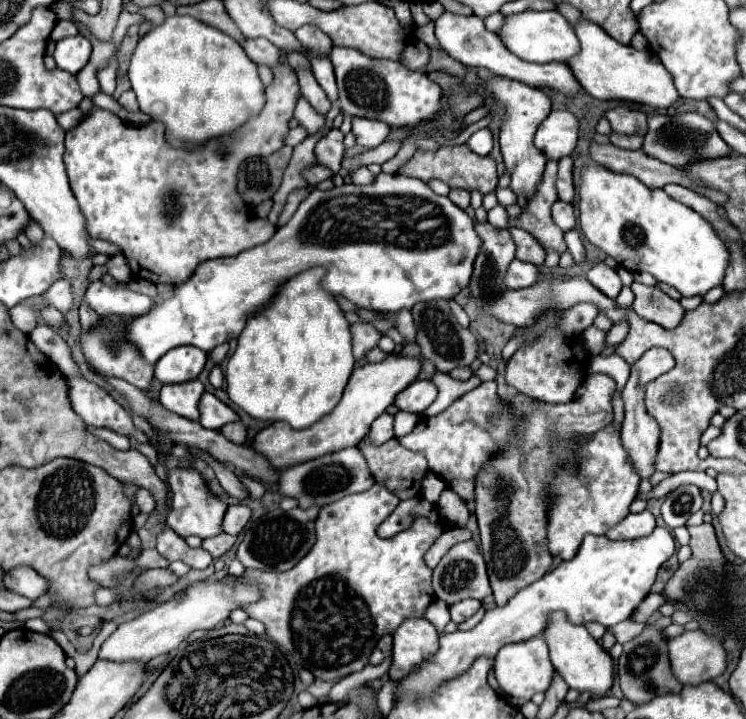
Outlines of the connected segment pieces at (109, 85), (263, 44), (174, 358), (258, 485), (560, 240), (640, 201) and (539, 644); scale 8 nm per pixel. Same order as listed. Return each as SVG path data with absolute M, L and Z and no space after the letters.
M114 59L108 67L98 71L98 81L100 81L100 87L106 95L114 93L114 89L116 89L116 61Z
M246 39L242 43L242 47L244 47L246 55L256 65L266 65L270 69L282 65L282 61L280 61L280 49L274 43L266 41L266 39Z
M186 345L186 347L172 349L154 365L154 369L156 369L154 377L162 385L192 381L202 373L206 359L208 359L208 355L198 347Z
M246 475L239 476L238 478L246 485L251 498L260 499L264 495L265 487L260 481L251 479Z
M548 161L546 169L542 173L542 181L538 183L538 189L532 199L528 199L528 205L522 209L518 217L508 217L510 227L520 227L536 237L536 241L548 251L556 251L562 255L566 251L564 231L554 225L554 219L550 217L550 209L554 201L558 201L558 191L554 189L558 179L558 161Z
M590 165L582 171L578 195L578 219L582 233L592 245L614 257L618 265L626 267L632 273L648 271L658 281L676 287L682 293L682 297L704 295L710 289L722 285L726 267L730 263L730 251L724 245L724 241L716 235L712 225L702 221L702 217L698 217L694 209L670 199L670 195L666 195L662 189L652 191L636 177L612 173L602 165Z
M532 637L522 643L506 645L498 651L494 661L494 677L508 697L532 699L534 693L542 693L548 689L552 673L554 673L554 667L548 657L548 645L542 637Z

